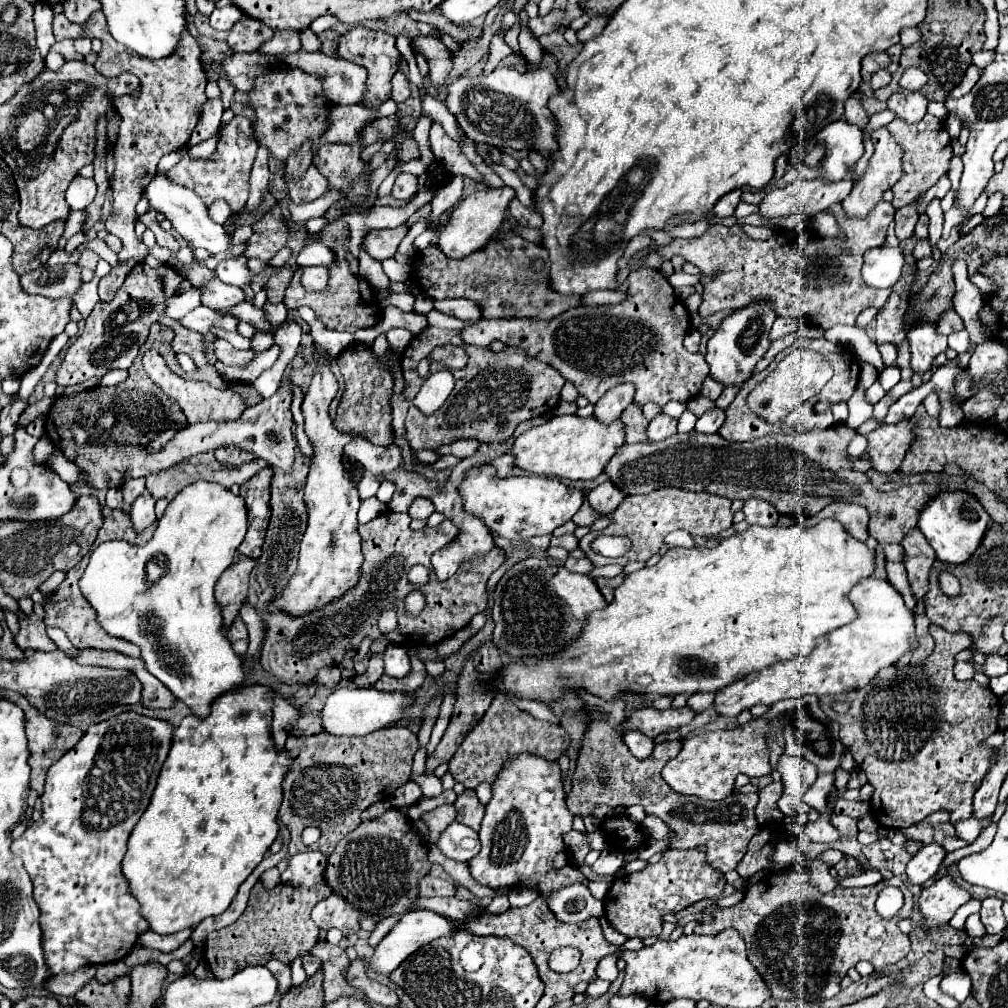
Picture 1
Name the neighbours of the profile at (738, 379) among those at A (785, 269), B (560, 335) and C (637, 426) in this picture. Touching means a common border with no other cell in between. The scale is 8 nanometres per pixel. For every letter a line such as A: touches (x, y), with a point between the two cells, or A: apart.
A: touches (759, 301)
B: touches (707, 364)
C: apart

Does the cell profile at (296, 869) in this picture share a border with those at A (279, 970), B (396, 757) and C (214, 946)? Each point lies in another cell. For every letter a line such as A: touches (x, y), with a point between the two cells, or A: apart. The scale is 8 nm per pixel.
A: apart
B: touches (309, 850)
C: touches (302, 887)

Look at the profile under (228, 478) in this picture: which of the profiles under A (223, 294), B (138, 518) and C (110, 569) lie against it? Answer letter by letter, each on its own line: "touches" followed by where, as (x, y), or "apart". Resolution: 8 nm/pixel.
A: apart
B: touches (151, 493)
C: touches (196, 482)

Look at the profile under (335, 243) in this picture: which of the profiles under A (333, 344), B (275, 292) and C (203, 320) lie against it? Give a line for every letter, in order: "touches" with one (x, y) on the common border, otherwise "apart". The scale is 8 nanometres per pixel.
A: touches (322, 322)
B: touches (287, 287)
C: apart

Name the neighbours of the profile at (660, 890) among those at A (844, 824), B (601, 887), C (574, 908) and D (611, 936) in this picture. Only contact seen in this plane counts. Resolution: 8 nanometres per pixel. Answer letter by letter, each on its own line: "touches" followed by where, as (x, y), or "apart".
A: apart
B: touches (607, 891)
C: touches (603, 908)
D: touches (614, 928)

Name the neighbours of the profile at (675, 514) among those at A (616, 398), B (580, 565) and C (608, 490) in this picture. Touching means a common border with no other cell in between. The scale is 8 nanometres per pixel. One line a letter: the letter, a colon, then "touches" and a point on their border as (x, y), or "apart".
A: apart
B: touches (590, 561)
C: touches (618, 506)

